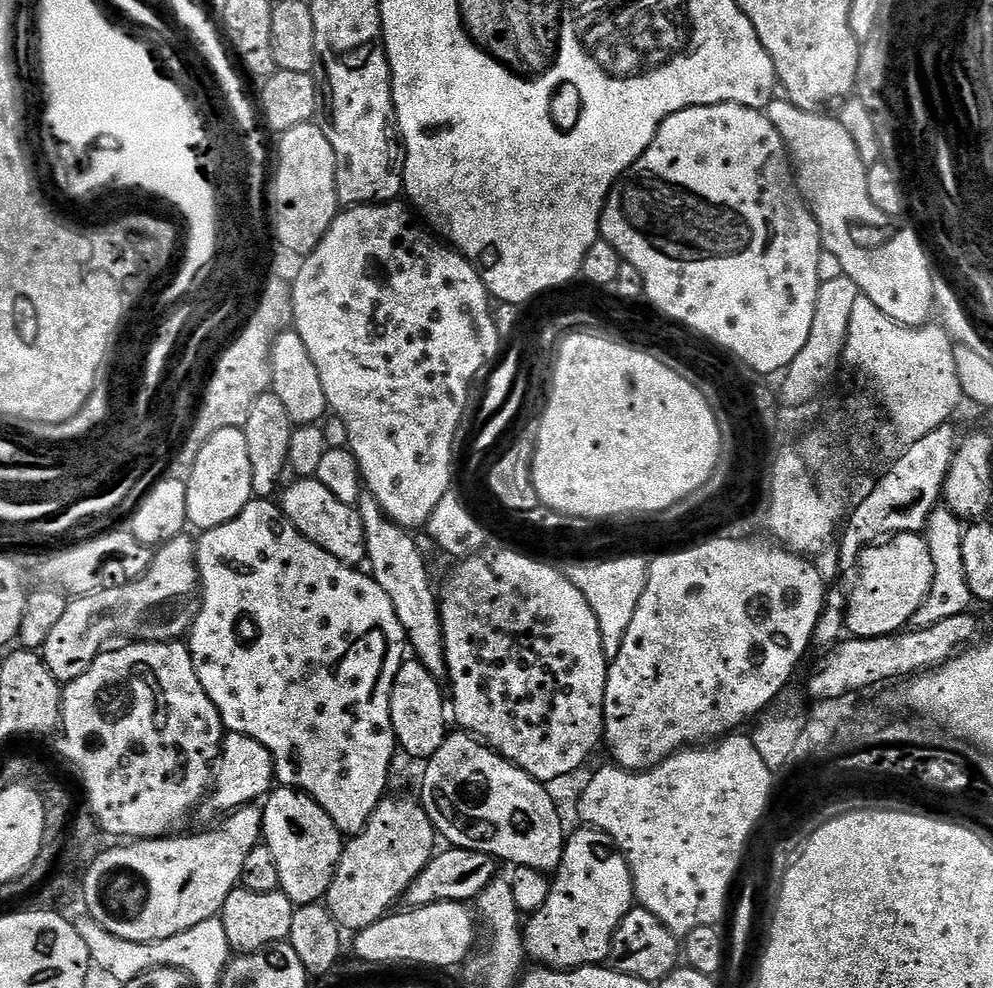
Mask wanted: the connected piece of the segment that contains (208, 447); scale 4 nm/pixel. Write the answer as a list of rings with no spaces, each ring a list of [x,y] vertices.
[[[243,428],[218,430],[202,446],[194,466],[186,476],[186,510],[188,524],[196,530],[207,530],[230,522],[250,503],[252,495],[252,471],[250,449],[246,447]]]

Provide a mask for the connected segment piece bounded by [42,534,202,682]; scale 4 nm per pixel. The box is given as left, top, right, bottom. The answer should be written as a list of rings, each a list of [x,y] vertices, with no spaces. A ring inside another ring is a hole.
[[[188,534],[175,536],[155,549],[152,565],[134,582],[69,599],[66,614],[62,614],[44,643],[44,664],[56,680],[67,682],[82,675],[94,658],[113,642],[166,644],[179,641],[192,631],[201,591],[196,569],[196,540]]]

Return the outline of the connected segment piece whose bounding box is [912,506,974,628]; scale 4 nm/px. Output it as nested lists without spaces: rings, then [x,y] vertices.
[[[938,506],[930,514],[922,533],[926,546],[930,549],[930,559],[934,562],[934,582],[930,582],[930,594],[914,614],[912,624],[918,628],[934,626],[946,618],[968,612],[973,607],[970,582],[966,582],[966,566],[962,562],[962,542],[965,525],[950,509]]]

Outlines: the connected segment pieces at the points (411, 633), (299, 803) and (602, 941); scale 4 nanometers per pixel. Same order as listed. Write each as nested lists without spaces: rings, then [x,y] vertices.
[[[361,495],[358,505],[360,525],[364,528],[366,546],[366,568],[371,576],[386,590],[390,602],[394,602],[394,614],[402,622],[402,630],[411,655],[420,661],[435,680],[448,680],[448,663],[444,653],[444,635],[440,625],[438,592],[432,589],[428,577],[429,561],[418,554],[414,535],[409,529],[399,528],[378,506],[373,496]]]
[[[277,787],[263,801],[262,807],[262,840],[268,845],[270,854],[274,854],[280,891],[285,892],[297,906],[321,903],[328,895],[328,887],[346,843],[345,837],[334,826],[330,814],[326,814],[316,800],[297,789]]]
[[[579,830],[567,837],[561,864],[554,872],[556,881],[552,884],[552,893],[548,896],[548,884],[545,873],[536,872],[526,867],[513,867],[510,881],[512,883],[514,902],[521,914],[536,912],[527,917],[523,925],[524,950],[529,961],[555,970],[571,970],[581,966],[596,966],[607,961],[612,935],[617,926],[626,918],[634,906],[632,895],[632,875],[626,858],[617,852],[612,841],[602,832]]]

